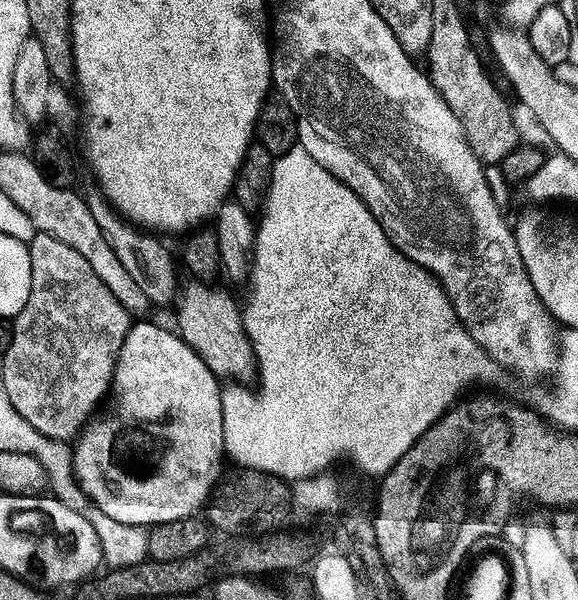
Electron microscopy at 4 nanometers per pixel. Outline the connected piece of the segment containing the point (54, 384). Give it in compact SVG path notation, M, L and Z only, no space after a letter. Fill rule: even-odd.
M36 232L27 241L30 254L32 277L30 278L30 298L26 306L11 321L12 341L4 352L4 380L2 387L10 398L14 410L34 430L38 430L49 440L71 441L79 437L89 423L96 403L109 395L112 374L116 369L116 359L122 350L124 335L130 327L130 313L110 294L108 287L90 270L82 266L80 255L66 242Z

